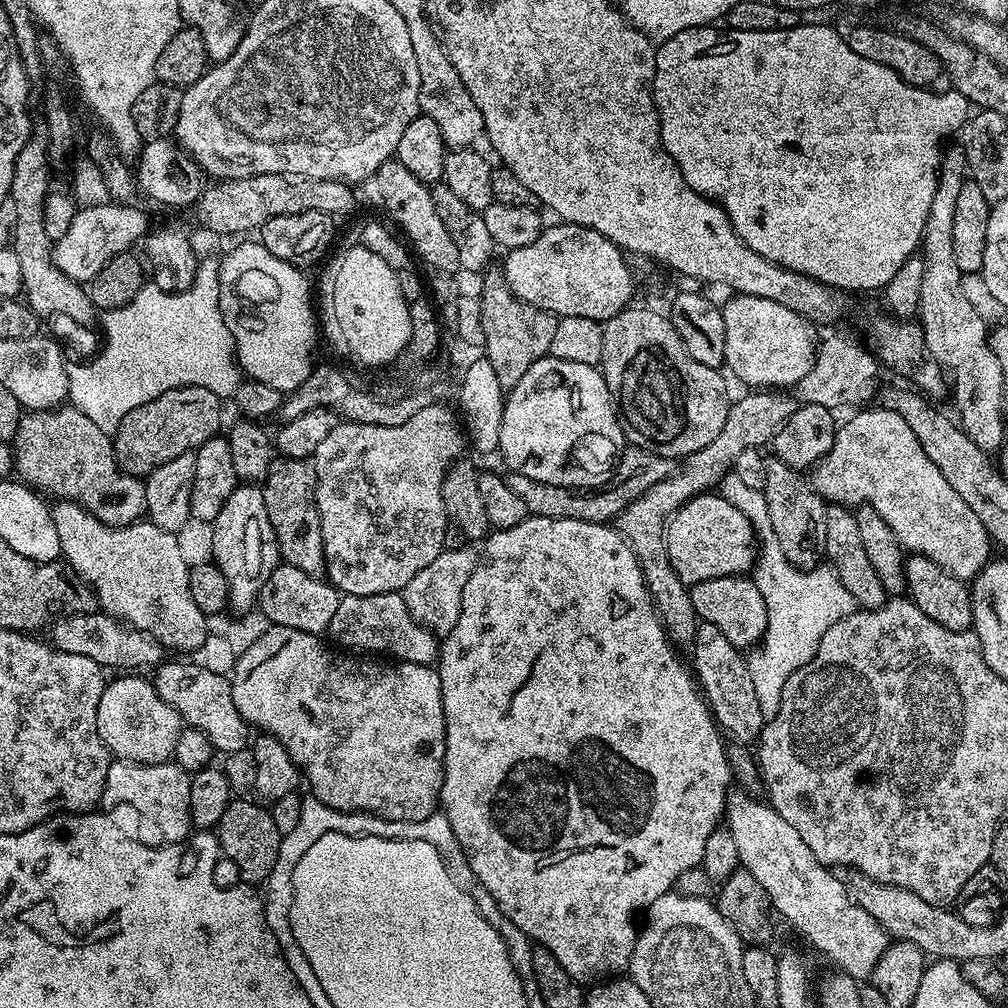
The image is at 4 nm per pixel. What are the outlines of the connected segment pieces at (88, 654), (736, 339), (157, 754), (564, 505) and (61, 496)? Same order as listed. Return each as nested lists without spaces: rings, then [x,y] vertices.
[[[102,610],[95,612],[83,612],[77,616],[65,616],[51,625],[52,647],[62,650],[66,654],[82,654],[82,658],[94,658],[94,662],[100,664],[101,669],[120,668],[116,670],[144,670],[151,669],[161,663],[162,649],[160,643],[152,636],[129,628],[108,616]]]
[[[732,294],[732,295],[729,295],[729,297],[730,297],[729,300],[726,302],[723,301],[723,304],[722,304],[722,322],[726,324],[726,354],[724,355],[724,364],[726,365],[727,371],[729,373],[731,373],[730,371],[732,371],[733,374],[736,375],[737,378],[740,379],[742,383],[748,384],[744,386],[747,386],[749,389],[752,389],[752,390],[772,390],[772,389],[775,389],[777,386],[782,386],[778,384],[788,384],[788,386],[794,386],[802,378],[806,378],[806,374],[810,374],[810,370],[812,369],[812,367],[814,366],[814,362],[816,361],[816,353],[818,351],[818,336],[816,340],[817,325],[813,323],[813,321],[807,320],[807,318],[805,318],[804,316],[798,315],[794,310],[786,310],[786,306],[782,306],[781,304],[779,304],[778,302],[774,302],[770,298],[758,298],[757,296],[741,296],[739,294]]]
[[[120,674],[117,680],[109,679],[107,683],[105,683],[104,689],[102,690],[102,696],[98,698],[98,712],[96,714],[96,729],[98,730],[98,734],[102,738],[102,742],[108,748],[109,753],[117,760],[129,760],[130,762],[134,762],[135,764],[162,764],[173,759],[176,743],[178,742],[178,734],[180,733],[180,729],[182,727],[182,721],[180,719],[180,715],[176,713],[174,710],[174,706],[170,706],[160,697],[159,694],[156,693],[155,683],[151,679],[143,680],[143,675],[140,674]]]
[[[631,446],[625,447],[616,461],[616,470],[612,473],[606,486],[599,490],[573,490],[554,486],[546,482],[534,482],[517,472],[508,472],[506,479],[510,490],[526,502],[529,513],[542,518],[558,518],[559,520],[581,520],[595,524],[608,524],[615,521],[630,502],[634,502],[650,486],[662,482],[674,470],[674,464],[669,457],[659,456],[650,450],[642,450]]]
[[[71,406],[50,408],[46,412],[25,411],[21,415],[14,437],[14,472],[29,488],[39,490],[49,497],[52,495],[56,500],[74,502],[103,524],[115,528],[137,523],[146,512],[144,480],[120,469],[112,453],[109,433],[98,430],[98,426],[94,426],[94,422],[90,422],[82,410]]]

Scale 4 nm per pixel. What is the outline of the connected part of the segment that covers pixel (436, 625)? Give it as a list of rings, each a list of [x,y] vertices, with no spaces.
[[[464,546],[468,548],[452,548],[445,547],[444,551],[438,554],[438,558],[434,558],[434,562],[430,562],[430,566],[418,570],[418,574],[414,574],[414,578],[410,578],[410,582],[406,582],[406,586],[402,590],[404,601],[406,602],[406,610],[410,610],[412,617],[421,624],[423,628],[428,628],[438,638],[443,638],[450,634],[450,630],[454,630],[454,622],[458,622],[458,618],[462,614],[462,590],[466,590],[466,582],[470,582],[470,574],[474,574],[478,563],[478,552],[472,546]]]

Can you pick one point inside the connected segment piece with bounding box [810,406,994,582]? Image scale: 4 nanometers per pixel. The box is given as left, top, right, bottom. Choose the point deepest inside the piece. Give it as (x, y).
(876, 459)

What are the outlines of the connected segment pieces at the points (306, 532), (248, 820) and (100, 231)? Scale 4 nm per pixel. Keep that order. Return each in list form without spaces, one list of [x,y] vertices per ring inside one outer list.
[[[289,458],[273,459],[268,476],[262,481],[264,489],[264,505],[270,518],[270,526],[276,535],[280,547],[280,559],[290,566],[298,566],[298,570],[306,570],[306,574],[320,576],[324,572],[324,543],[320,530],[320,516],[316,513],[316,470],[308,460],[292,460]]]
[[[234,798],[226,806],[218,825],[218,839],[223,859],[233,860],[240,871],[239,879],[249,886],[260,886],[274,870],[282,833],[274,826],[274,818],[267,807],[248,798]]]
[[[105,202],[81,207],[76,213],[70,230],[55,241],[52,260],[58,270],[80,285],[87,285],[118,254],[129,251],[149,231],[148,216],[140,208],[130,208],[126,202]]]

